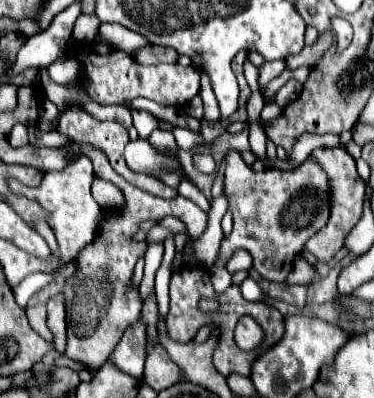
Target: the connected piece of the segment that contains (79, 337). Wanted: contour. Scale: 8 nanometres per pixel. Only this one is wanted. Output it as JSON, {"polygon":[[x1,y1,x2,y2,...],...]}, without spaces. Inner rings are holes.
{"polygon":[[81,145,83,155,89,151,89,157,95,167,95,175,103,177,105,181,113,183,125,197,125,205,119,209,107,209,107,217,95,235,95,239,85,245,75,263,77,271,67,279,63,287,63,297,65,297,65,313,67,313,67,347,65,355,81,361,83,365,89,365,91,373,97,373,99,365,107,361,107,355,115,349,117,341,121,339,121,333,139,321,141,315,141,295,139,289,131,289,131,279,133,279,133,269,137,257,144,255,147,249,146,242,137,242,133,235,139,231,139,224,144,220,162,220,166,216,174,216,181,219,190,236,193,239,201,236,207,227,207,213,203,213,193,201,185,197,175,197,175,199,161,199,153,197,135,185,129,185,107,161,107,157,99,151,93,149,91,145]]}

